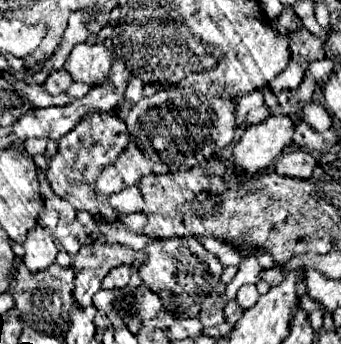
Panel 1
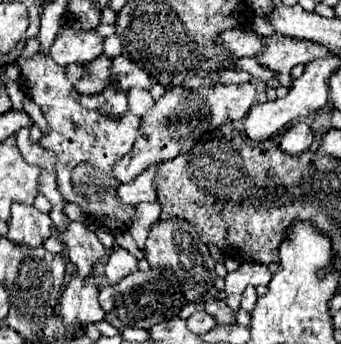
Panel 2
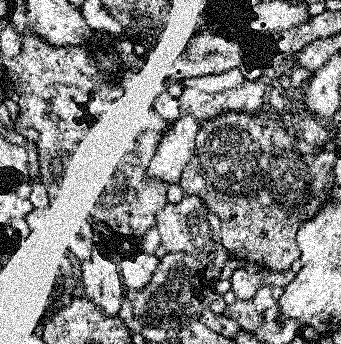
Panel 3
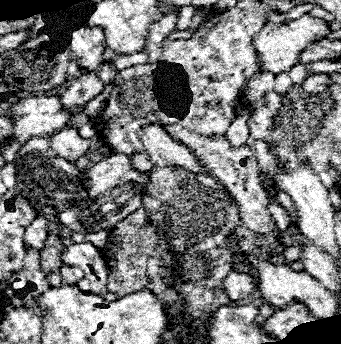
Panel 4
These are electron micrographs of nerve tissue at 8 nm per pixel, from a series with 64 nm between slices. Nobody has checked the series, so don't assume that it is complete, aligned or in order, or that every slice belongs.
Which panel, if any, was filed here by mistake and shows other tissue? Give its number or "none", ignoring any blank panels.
none

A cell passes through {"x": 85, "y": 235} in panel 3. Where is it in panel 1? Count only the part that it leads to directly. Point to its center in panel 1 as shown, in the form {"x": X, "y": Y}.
{"x": 91, "y": 265}

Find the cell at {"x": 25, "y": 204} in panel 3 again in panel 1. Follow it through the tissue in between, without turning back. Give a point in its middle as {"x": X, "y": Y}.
{"x": 41, "y": 247}

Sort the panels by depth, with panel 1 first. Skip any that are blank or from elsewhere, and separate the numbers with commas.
1, 2, 4, 3

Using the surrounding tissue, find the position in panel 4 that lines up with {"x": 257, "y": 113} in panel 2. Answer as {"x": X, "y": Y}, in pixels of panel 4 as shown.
{"x": 247, "y": 240}

